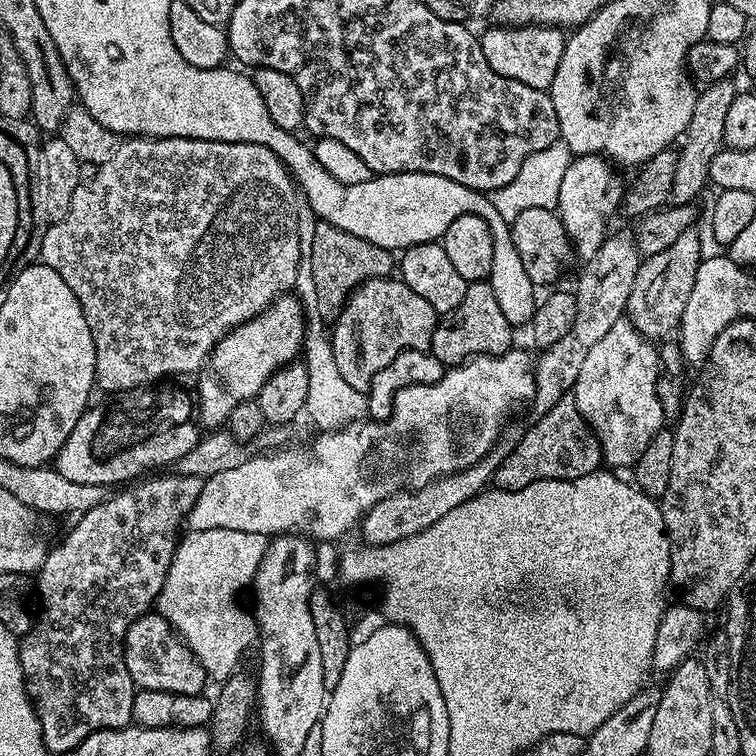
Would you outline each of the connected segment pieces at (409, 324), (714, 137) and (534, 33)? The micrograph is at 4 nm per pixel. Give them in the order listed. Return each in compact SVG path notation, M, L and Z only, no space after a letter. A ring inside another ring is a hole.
M399 278L368 280L344 303L343 310L330 328L334 363L342 378L354 390L367 393L378 370L390 366L406 350L429 351L432 347L438 313L426 298L414 294Z
M735 79L719 80L701 87L696 97L694 114L690 114L688 130L682 137L678 148L678 167L674 170L674 186L672 187L672 204L690 204L696 195L708 188L708 167L714 156L724 148L724 131L726 130L726 113L730 110L730 102L734 102L738 91Z
M521 24L519 26L491 26L480 36L482 54L490 62L494 74L522 82L526 86L551 89L554 74L558 74L558 62L562 62L565 33L559 27L547 24Z

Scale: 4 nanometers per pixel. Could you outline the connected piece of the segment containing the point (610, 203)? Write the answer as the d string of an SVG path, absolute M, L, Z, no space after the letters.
M603 155L578 156L569 162L558 193L558 215L577 257L587 262L598 254L605 237L609 235L608 219L621 207L625 185L616 177L617 169Z

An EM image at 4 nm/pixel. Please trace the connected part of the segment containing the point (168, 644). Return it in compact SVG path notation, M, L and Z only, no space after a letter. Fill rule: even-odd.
M158 614L142 615L132 623L130 630L126 630L124 661L126 670L130 670L130 678L136 683L137 689L166 690L174 694L194 694L195 696L199 696L205 691L206 673L204 667L197 662L195 654L184 645L176 631L168 625L166 618L162 618Z

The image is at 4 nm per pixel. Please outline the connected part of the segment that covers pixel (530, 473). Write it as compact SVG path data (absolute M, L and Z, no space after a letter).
M575 395L564 396L550 411L537 415L535 418L537 420L525 430L524 437L516 445L511 445L508 456L497 466L494 477L497 489L509 492L510 490L522 490L526 486L530 486L530 482L573 480L579 476L595 472L601 467L600 440L586 422L586 418L582 418L576 405Z

